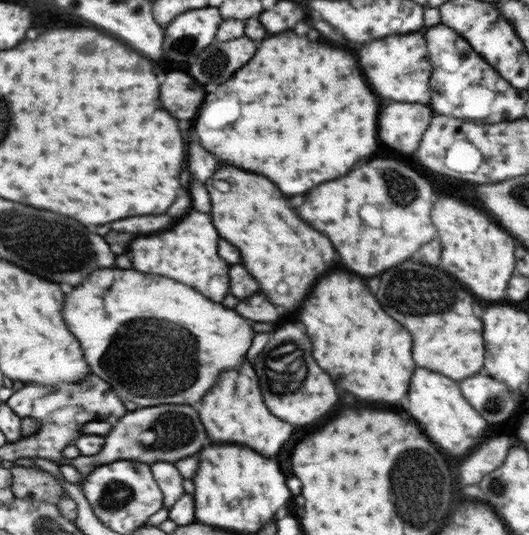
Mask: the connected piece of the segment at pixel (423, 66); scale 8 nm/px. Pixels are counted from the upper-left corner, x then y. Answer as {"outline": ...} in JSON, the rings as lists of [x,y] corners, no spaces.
{"outline":[[[419,33],[409,35],[391,35],[379,41],[371,41],[357,51],[357,63],[361,63],[361,71],[365,71],[365,79],[373,83],[373,91],[379,97],[391,101],[407,101],[407,103],[427,103],[429,101],[429,61],[427,61],[426,41]]]}

